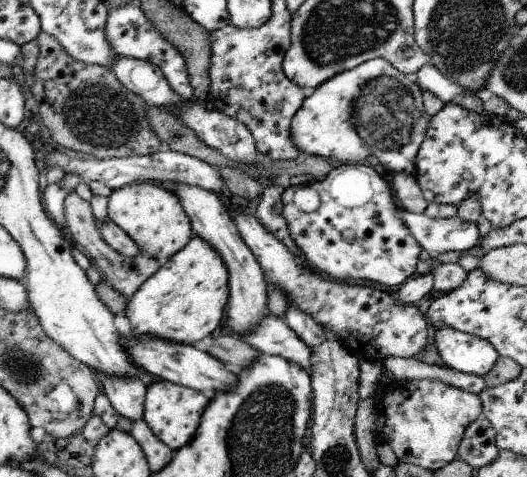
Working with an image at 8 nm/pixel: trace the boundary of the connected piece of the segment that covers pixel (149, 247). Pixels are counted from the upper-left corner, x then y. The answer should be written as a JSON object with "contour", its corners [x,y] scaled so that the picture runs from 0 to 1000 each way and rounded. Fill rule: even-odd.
{"contour":[[[254,382],[214,398],[205,417],[205,459],[252,501],[268,537],[304,549],[317,547],[343,526],[368,495],[340,413],[315,386]]]}

